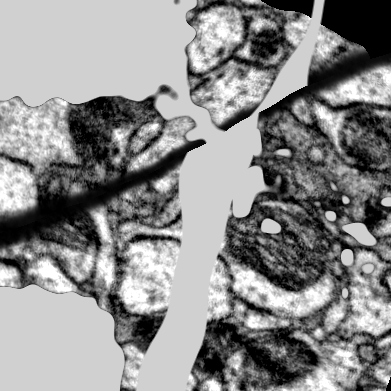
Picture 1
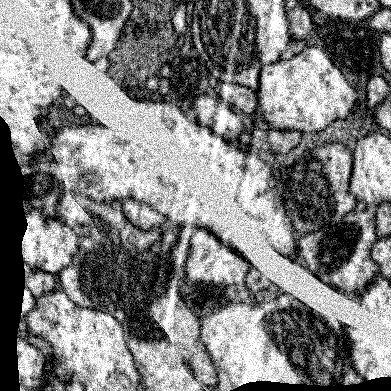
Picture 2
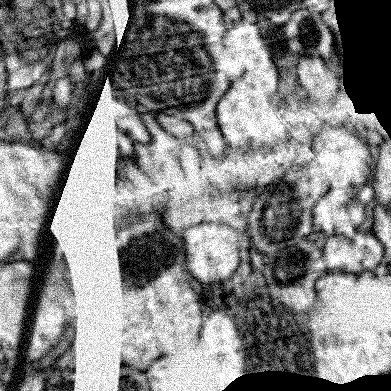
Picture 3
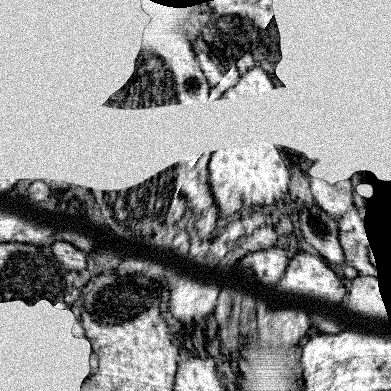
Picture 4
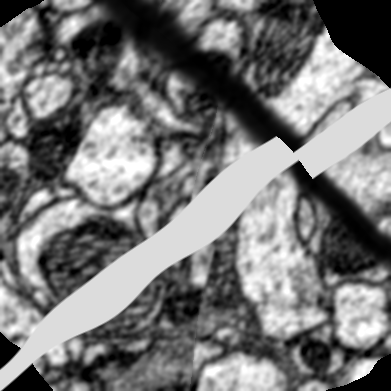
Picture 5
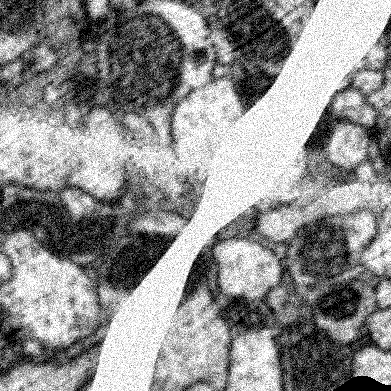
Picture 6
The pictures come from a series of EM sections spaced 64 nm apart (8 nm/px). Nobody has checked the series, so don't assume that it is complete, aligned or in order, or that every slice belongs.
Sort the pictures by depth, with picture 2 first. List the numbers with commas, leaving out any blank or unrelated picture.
2, 5, 1, 6, 4, 3

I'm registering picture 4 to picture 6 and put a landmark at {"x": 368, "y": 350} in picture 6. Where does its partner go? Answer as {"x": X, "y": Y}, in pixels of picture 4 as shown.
{"x": 318, "y": 341}

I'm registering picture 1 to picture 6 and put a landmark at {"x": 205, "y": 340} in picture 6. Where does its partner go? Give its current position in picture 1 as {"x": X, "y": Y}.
{"x": 37, "y": 143}

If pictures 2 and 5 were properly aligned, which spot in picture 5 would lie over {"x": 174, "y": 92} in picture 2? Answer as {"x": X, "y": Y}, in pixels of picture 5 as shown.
{"x": 222, "y": 259}

